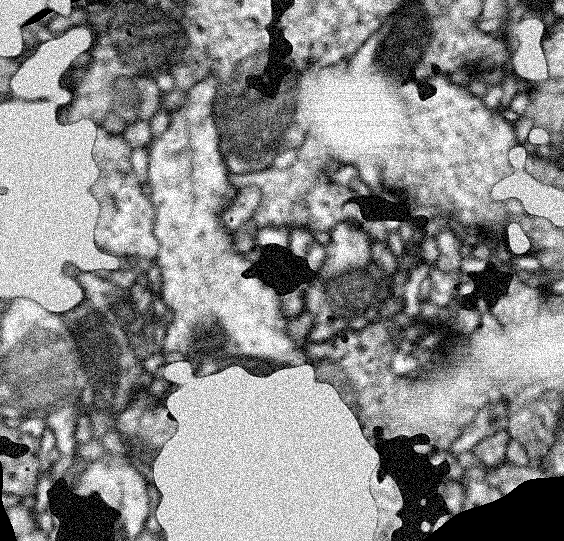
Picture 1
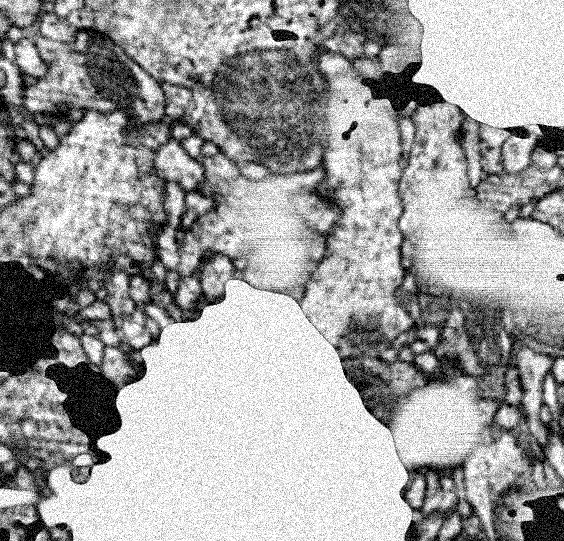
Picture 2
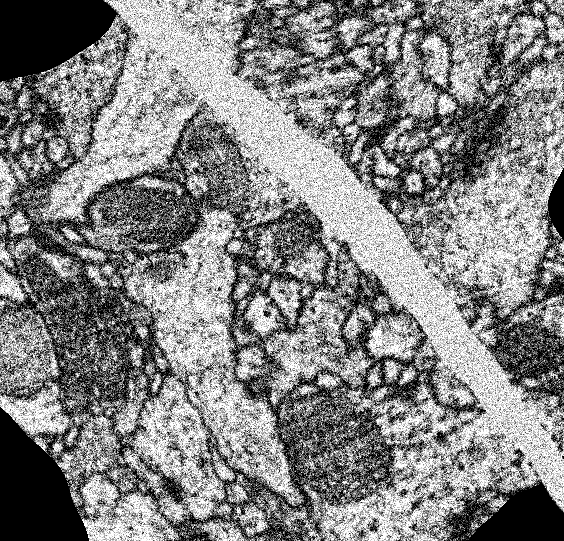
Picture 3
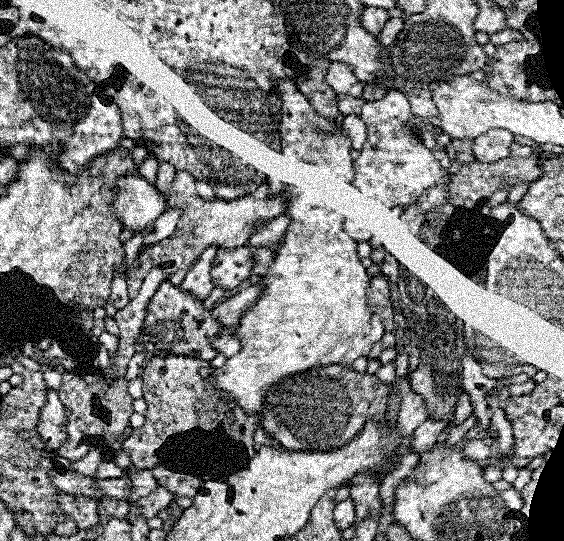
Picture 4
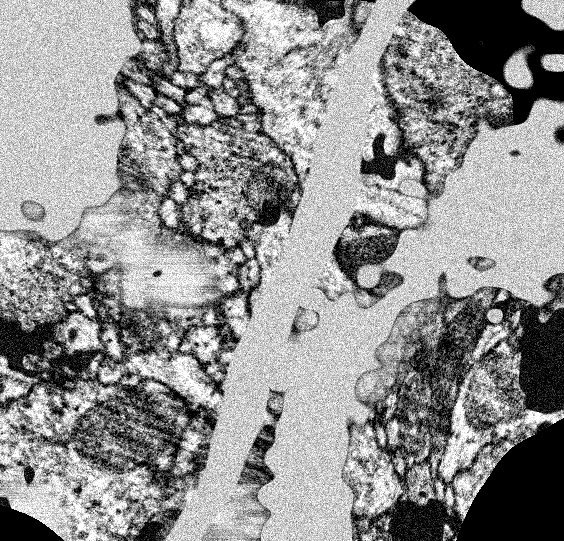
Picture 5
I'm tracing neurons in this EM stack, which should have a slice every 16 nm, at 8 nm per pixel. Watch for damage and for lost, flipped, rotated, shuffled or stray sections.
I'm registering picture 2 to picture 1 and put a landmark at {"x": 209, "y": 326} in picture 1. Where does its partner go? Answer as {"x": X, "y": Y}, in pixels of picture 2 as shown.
{"x": 360, "y": 322}

